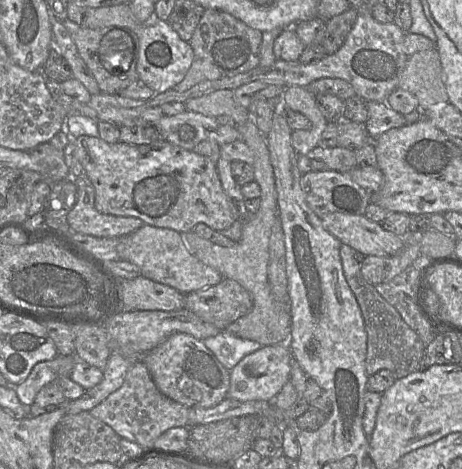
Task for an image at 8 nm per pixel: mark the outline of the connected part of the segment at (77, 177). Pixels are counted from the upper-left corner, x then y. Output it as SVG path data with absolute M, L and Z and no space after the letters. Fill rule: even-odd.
M69 135L69 142L63 150L65 163L67 164L70 175L67 181L74 182L78 189L78 198L74 207L67 215L67 221L70 226L70 232L77 232L99 238L120 238L127 236L138 230L144 225L144 222L136 217L121 217L100 213L95 208L95 189L86 175L86 172L76 157L75 139Z

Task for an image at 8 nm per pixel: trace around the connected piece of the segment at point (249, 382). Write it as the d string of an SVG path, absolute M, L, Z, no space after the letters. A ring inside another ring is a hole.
M287 341L281 344L263 346L245 356L230 371L230 387L226 398L240 402L252 400L269 401L271 406L274 406L275 397L289 381L292 357L291 349L287 346Z

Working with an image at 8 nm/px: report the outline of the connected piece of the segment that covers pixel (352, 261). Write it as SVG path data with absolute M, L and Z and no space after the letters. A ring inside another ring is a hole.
M342 244L340 256L345 279L356 297L364 320L367 334L365 359L367 375L372 376L380 370L389 370L396 379L402 379L411 373L419 371L426 346L417 333L404 322L396 308L388 303L377 292L376 288L363 278L361 265L365 255L346 244Z

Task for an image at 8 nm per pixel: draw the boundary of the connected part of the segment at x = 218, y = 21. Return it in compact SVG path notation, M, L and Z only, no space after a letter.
M205 9L189 41L195 58L215 66L222 77L235 76L259 66L262 32L234 16L215 9Z

